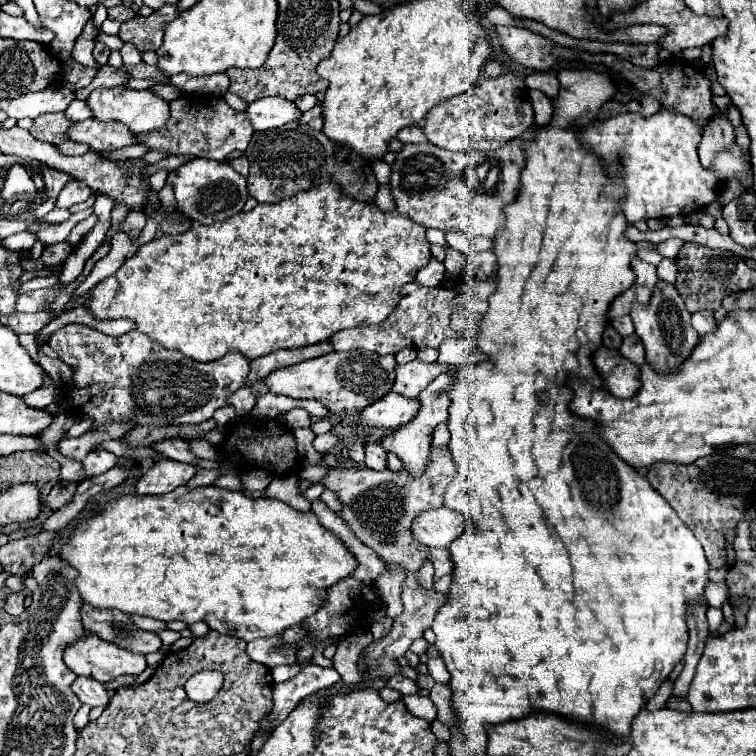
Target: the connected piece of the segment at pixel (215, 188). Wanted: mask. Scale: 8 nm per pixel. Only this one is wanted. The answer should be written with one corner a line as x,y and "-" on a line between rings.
196,158
178,170
170,172
168,180
174,184
174,194
178,208
190,216
192,220
200,224
214,224
214,222
224,222
232,218
234,214
242,212
242,206
248,200
248,188
246,188
246,178
240,176
230,164
222,164
216,160
206,160
206,158

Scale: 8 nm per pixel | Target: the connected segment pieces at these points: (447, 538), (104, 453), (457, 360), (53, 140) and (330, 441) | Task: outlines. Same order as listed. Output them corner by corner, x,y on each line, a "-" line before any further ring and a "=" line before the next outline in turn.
440,508
422,512
414,520
414,538
430,548
448,548
456,536
466,532
470,528
468,520
462,518
462,514
=
92,450
90,456
86,456
86,460
84,460
84,474
88,478
104,474
106,470
114,468
116,462
118,462
118,458
112,452
108,452
108,450
=
446,338
438,348
438,362
448,366
462,366
462,364
476,364
482,360
482,354
476,342
468,338
=
58,112
35,118
29,132
44,142
58,146
58,144
66,142
66,130
70,130
70,128
72,128
72,122
66,118
63,112
=
332,433
318,435
313,440
314,448
322,453
328,453
339,443
339,438

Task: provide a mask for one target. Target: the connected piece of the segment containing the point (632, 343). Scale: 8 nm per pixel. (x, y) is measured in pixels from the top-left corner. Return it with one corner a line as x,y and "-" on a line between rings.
636,334
624,338
624,342
622,342
622,346
620,346
618,352
620,352
624,358
628,358
630,362
638,364
638,366
644,362
644,346
642,346
642,342
640,342
640,338
638,338

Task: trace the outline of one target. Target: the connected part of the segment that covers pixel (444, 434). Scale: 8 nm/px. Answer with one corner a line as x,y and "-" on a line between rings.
446,422
444,424
440,424
436,430
434,430
434,446
442,446
442,448
446,448
448,446
448,440
450,440
450,434
448,434
448,426
446,426

